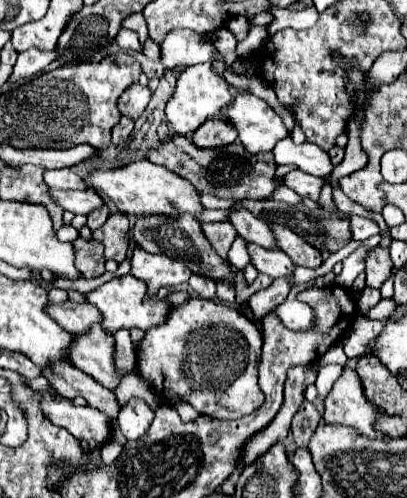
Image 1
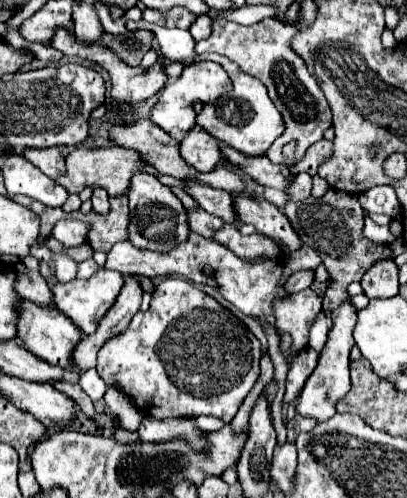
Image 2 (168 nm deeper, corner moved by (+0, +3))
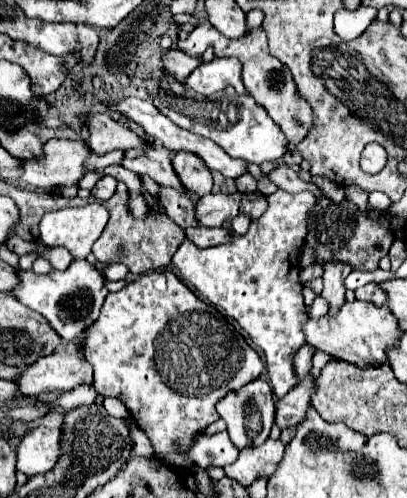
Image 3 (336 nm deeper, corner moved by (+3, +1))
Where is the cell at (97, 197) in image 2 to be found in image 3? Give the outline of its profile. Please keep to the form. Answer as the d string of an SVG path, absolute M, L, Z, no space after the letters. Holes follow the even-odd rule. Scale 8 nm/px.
M102 176L92 188L92 196L96 196L98 200L106 200L114 194L114 190L116 190L116 180L112 176Z

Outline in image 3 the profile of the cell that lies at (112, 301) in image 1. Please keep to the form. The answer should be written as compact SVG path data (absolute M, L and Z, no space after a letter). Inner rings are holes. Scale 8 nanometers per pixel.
M74 260L64 272L52 270L38 276L32 270L20 270L20 276L22 288L14 292L14 296L22 300L22 304L26 304L28 308L34 308L34 312L42 314L50 322L50 326L62 336L64 342L78 338L90 324L98 320L100 308L108 294L104 274L88 260Z

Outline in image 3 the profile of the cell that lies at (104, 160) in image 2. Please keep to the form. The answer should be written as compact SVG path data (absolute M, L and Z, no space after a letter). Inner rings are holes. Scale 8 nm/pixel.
M52 138L46 144L46 156L38 160L26 160L22 182L34 188L72 188L88 174L86 160L92 154L84 140L58 140Z

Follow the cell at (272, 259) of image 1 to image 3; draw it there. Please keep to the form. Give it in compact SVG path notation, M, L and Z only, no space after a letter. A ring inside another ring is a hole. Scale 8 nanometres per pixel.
M206 226L188 228L186 238L190 238L198 248L210 248L210 246L232 242L232 236L226 228L206 228Z

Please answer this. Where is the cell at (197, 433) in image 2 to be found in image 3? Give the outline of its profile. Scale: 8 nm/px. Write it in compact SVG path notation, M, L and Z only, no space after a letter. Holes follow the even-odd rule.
M226 430L212 436L196 434L192 436L190 448L180 450L180 454L186 456L190 462L194 462L198 468L226 466L238 458L238 452L240 450L234 448Z

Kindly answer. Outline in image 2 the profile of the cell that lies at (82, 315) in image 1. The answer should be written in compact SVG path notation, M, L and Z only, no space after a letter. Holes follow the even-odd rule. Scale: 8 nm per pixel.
M25 268L15 270L15 274L17 274L17 294L21 294L21 298L27 298L39 306L51 304L51 290L37 270Z

